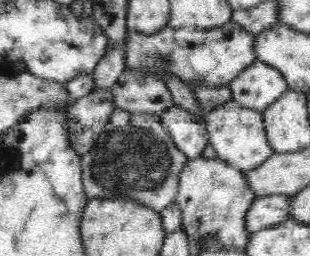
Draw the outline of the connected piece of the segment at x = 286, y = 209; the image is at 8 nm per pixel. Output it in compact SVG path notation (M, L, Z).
M269 195L257 197L248 213L248 231L251 234L286 222L290 218L293 197Z

